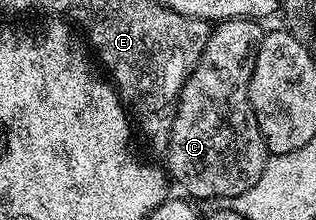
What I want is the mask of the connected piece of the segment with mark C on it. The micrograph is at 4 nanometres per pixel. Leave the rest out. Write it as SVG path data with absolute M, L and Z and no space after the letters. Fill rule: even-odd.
M241 18L218 22L209 34L207 46L200 56L200 63L196 65L180 93L177 116L167 135L169 149L165 167L170 178L176 184L178 182L187 192L184 194L190 198L199 200L238 197L243 191L253 187L266 169L269 152L258 120L255 119L254 109L249 103L249 83L265 34L262 27L258 21Z

